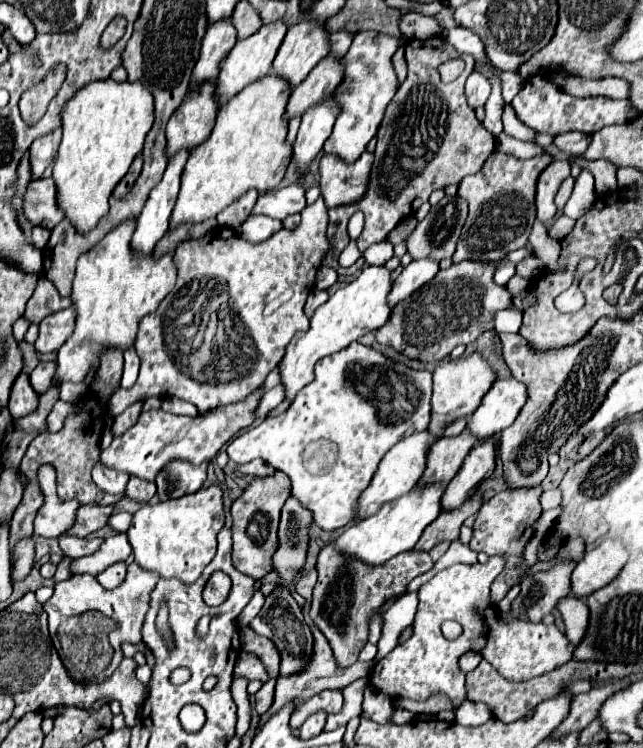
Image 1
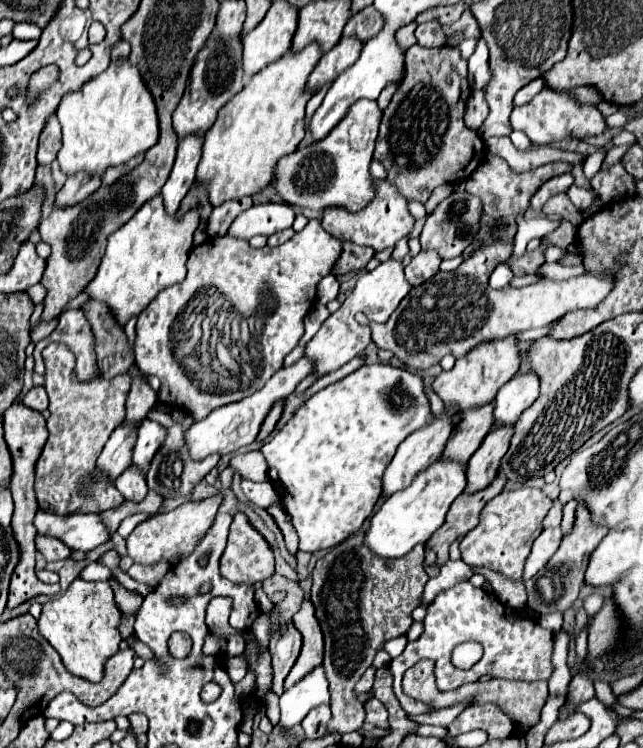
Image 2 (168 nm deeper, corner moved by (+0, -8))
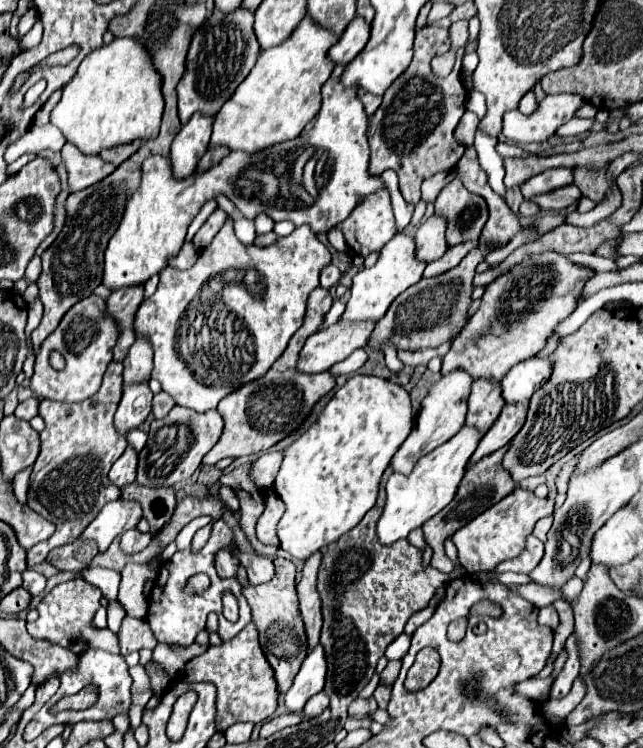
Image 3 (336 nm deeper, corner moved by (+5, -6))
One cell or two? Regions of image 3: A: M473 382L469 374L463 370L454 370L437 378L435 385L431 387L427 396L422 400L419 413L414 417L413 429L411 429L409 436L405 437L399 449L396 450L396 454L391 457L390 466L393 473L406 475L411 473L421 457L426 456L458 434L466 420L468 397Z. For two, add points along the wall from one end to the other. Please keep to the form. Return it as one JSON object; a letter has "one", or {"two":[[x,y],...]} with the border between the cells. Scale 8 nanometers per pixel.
{"A":"one"}

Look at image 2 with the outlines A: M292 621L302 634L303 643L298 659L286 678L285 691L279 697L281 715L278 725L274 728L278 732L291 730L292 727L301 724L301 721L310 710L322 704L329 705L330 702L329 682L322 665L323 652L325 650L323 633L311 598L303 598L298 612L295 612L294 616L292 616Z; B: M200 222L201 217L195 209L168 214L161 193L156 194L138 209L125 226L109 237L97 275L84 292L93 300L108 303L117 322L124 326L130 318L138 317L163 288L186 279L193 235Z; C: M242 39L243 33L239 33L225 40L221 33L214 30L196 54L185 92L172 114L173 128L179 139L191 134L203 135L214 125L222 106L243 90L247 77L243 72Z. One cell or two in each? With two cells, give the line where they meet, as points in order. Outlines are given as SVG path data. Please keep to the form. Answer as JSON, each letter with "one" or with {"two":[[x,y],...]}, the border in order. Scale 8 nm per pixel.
{"A":{"two":[[321,665],[312,668],[285,689]]},"B":"one","C":"one"}

